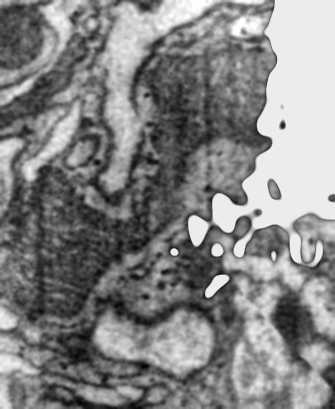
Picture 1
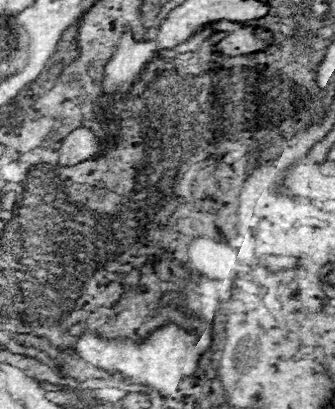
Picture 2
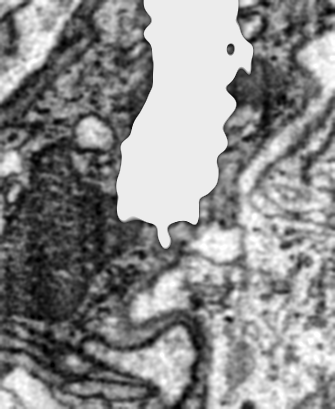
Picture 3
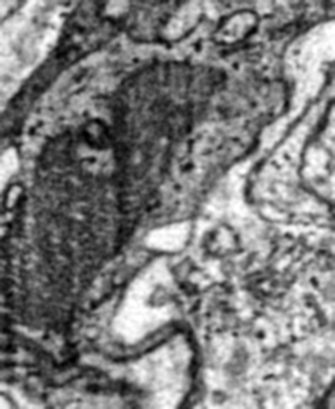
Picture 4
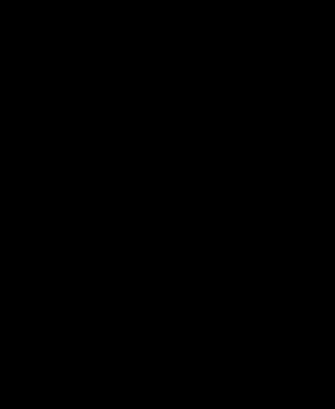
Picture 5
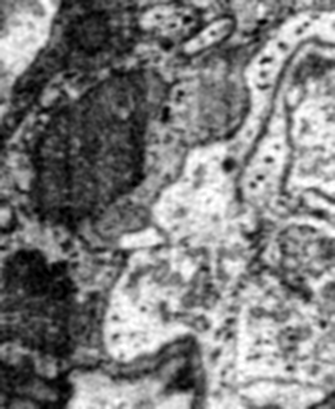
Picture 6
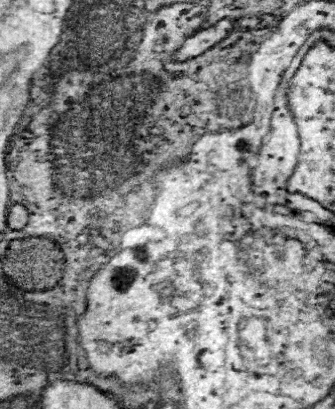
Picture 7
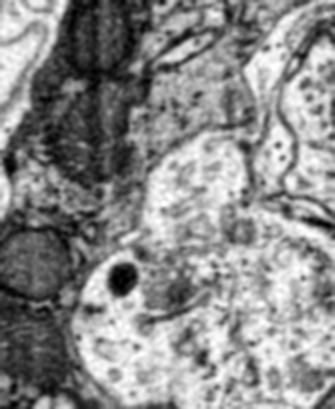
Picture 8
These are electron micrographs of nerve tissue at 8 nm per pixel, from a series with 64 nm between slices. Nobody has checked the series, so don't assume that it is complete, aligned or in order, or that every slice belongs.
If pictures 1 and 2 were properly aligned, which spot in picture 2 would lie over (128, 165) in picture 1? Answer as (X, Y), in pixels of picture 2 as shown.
(115, 168)

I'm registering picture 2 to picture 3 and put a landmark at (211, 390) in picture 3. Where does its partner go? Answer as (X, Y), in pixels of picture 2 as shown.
(218, 380)

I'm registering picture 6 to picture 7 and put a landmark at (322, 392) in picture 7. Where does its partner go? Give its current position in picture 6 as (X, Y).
(333, 388)

